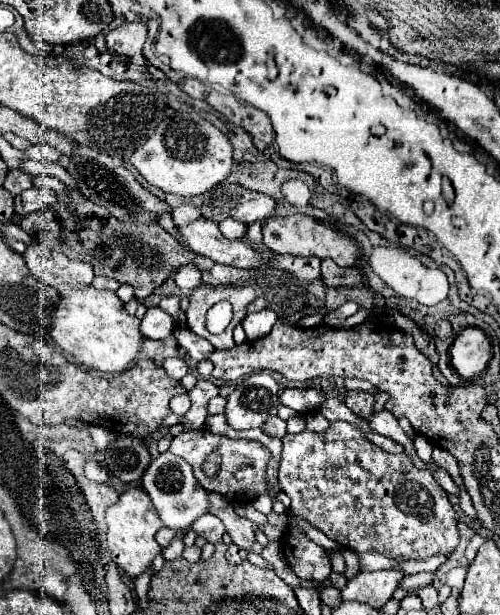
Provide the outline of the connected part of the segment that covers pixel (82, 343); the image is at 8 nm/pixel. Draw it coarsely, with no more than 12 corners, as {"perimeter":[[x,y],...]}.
{"perimeter":[[70,290],[50,328],[76,362],[126,370],[140,320],[108,290]]}

